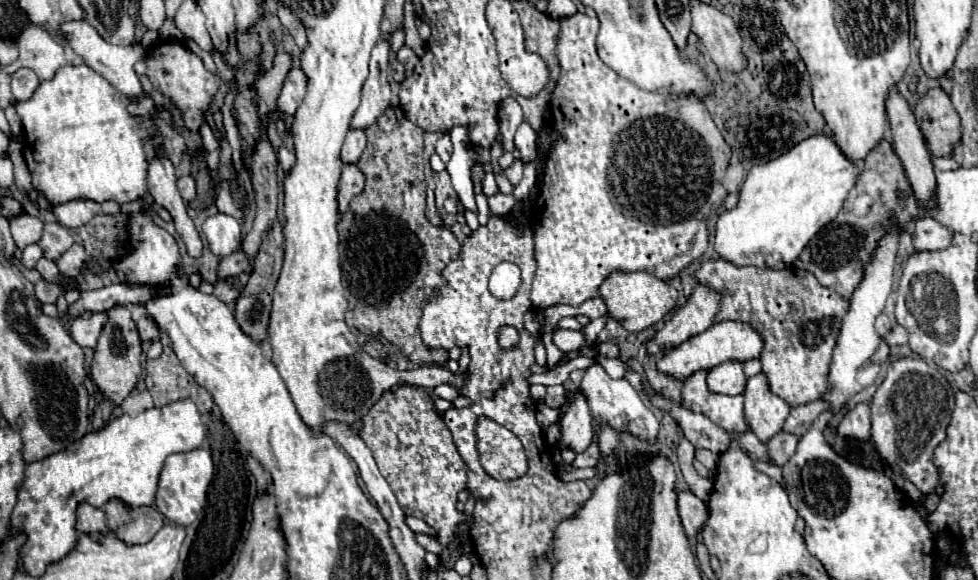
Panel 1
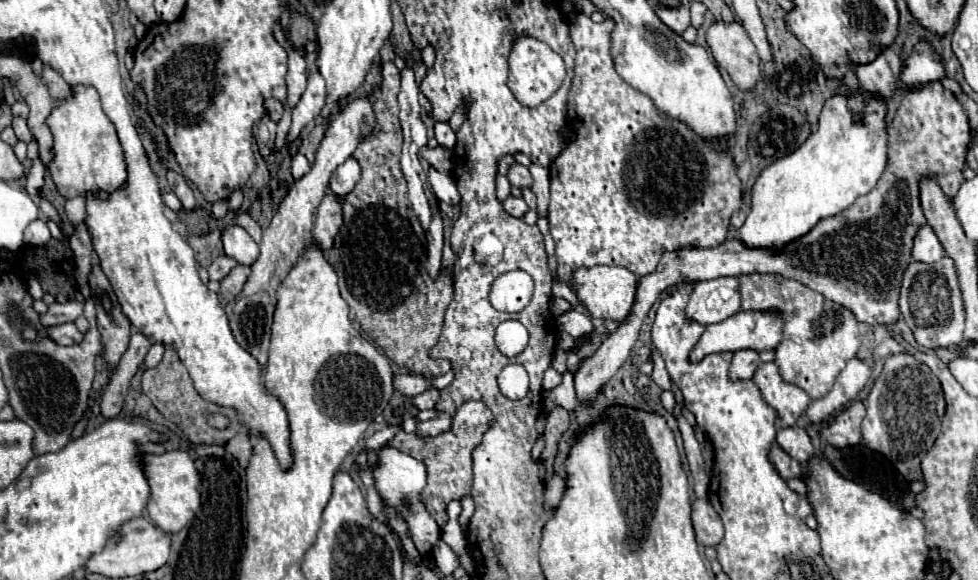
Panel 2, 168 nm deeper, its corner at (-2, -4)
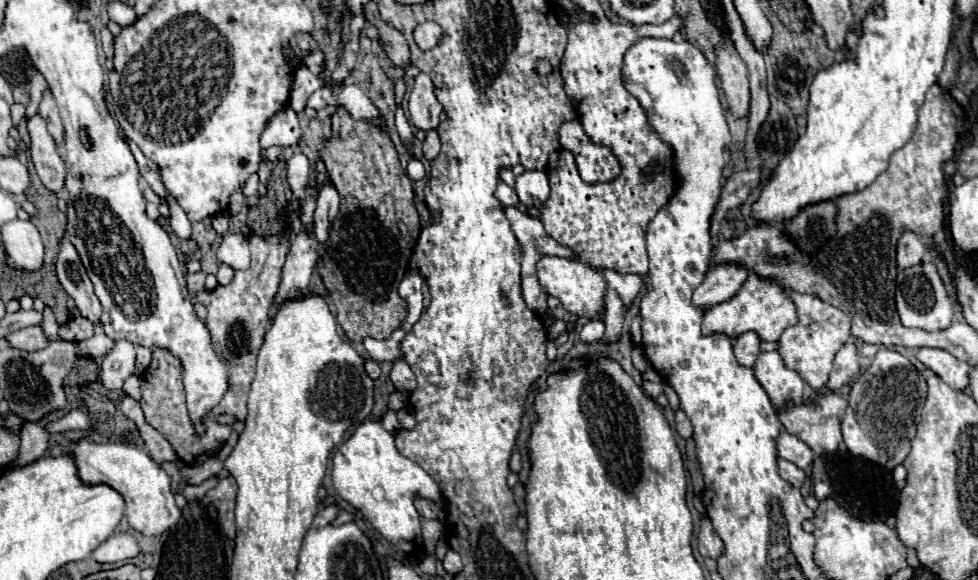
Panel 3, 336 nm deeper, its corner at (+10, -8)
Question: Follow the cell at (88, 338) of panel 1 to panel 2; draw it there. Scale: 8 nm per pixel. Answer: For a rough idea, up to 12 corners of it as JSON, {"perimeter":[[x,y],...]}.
{"perimeter":[[75,324],[49,328],[49,336],[63,346],[83,342]]}

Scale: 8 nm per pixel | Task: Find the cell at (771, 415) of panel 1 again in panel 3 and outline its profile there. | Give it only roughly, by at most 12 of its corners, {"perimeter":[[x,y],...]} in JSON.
{"perimeter":[[779,350],[761,352],[753,370],[775,408],[801,400],[805,382]]}

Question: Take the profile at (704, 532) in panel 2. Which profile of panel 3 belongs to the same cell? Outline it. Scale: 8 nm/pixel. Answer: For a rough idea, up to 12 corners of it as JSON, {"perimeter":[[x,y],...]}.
{"perimeter":[[707,516],[699,530],[699,552],[717,560],[725,550]]}

